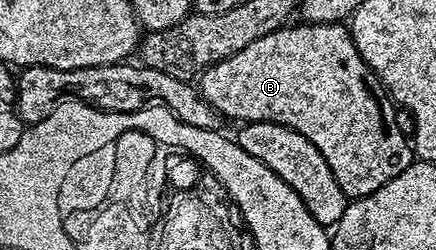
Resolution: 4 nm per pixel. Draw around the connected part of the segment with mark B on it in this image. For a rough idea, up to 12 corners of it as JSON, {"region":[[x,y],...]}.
{"region":[[342,22],[278,27],[206,67],[224,120],[325,157],[348,200],[411,166]]}

